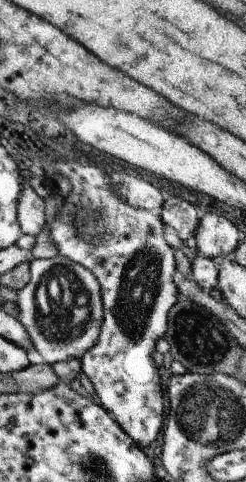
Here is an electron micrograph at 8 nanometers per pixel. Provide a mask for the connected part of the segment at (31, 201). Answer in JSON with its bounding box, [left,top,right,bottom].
[18,180,46,235]

